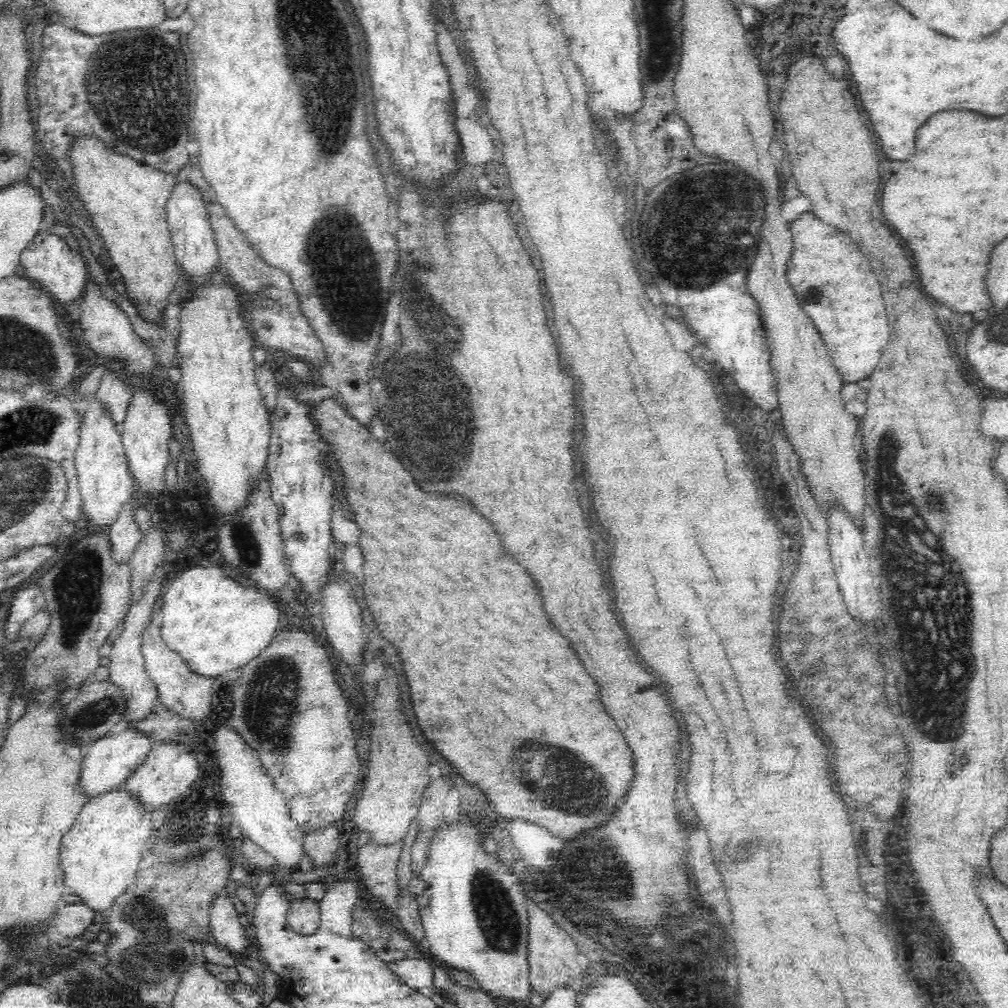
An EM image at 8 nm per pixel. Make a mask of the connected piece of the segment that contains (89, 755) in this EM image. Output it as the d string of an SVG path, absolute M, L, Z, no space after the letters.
M135 729L122 730L120 734L104 735L83 745L83 764L80 772L82 789L86 796L96 796L112 787L124 785L134 769L141 766L150 755L153 745L150 736Z

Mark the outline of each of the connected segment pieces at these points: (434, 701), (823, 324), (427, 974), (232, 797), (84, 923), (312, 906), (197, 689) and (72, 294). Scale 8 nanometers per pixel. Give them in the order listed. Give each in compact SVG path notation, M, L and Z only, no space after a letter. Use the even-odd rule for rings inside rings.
M326 398L318 402L313 417L318 422L322 435L328 441L329 453L339 463L340 474L343 478L344 498L350 502L350 506L356 514L356 522L362 530L360 546L362 546L362 552L366 558L366 566L364 566L361 583L364 594L366 594L368 610L370 610L381 636L390 640L389 644L395 646L397 654L402 660L404 674L411 689L412 708L418 718L418 727L422 728L426 740L438 748L439 753L450 762L453 768L456 767L456 771L464 780L468 778L470 784L480 788L486 798L490 800L494 811L500 813L500 816L505 819L528 820L532 824L550 830L554 836L558 836L560 840L566 840L566 842L576 840L580 836L588 836L590 832L596 832L598 828L606 826L618 814L620 806L626 802L626 794L630 792L630 786L634 782L636 769L634 769L633 753L614 718L609 716L606 707L602 705L596 682L592 680L592 676L588 676L584 672L584 666L582 666L580 658L576 656L576 652L570 648L570 642L562 634L556 634L556 630L542 606L542 596L540 596L540 590L536 588L536 582L512 556L510 556L510 568L508 568L508 564L506 564L508 556L500 544L500 536L496 534L494 526L470 504L470 500L466 500L464 496L460 496L456 492L446 494L446 492L420 490L414 484L410 472L406 472L396 458L392 462L392 451L387 445L377 441L366 425L358 423L337 400ZM528 742L540 742L540 744L556 742L556 750L550 750L548 766L544 766L544 748L536 746L534 750L522 750L522 748L528 748Z
M808 214L790 224L792 258L789 258L786 265L786 279L796 292L806 316L814 322L843 383L854 384L874 372L876 364L882 358L882 348L890 338L880 288L858 246L835 227L830 228L830 225L822 224L814 214ZM808 246L812 250L816 248L818 252L822 248L826 252L836 250L836 254L794 254L796 250L804 252Z
M412 958L386 963L390 970L400 977L403 985L416 989L424 996L432 996L430 990L434 990L433 967L425 958Z
M218 724L214 734L214 755L220 770L220 794L222 800L230 805L236 827L248 835L264 852L268 852L279 871L298 867L303 851L303 832L292 819L288 799L280 789L274 786L258 752L246 742L246 739L226 724Z
M61 904L52 920L52 925L62 938L76 938L84 934L86 928L92 926L96 914L97 912L86 904Z
M306 897L289 903L287 921L291 929L299 935L314 934L320 924L320 911L316 901Z
M155 615L150 620L148 630L142 636L142 654L147 676L154 681L158 700L167 709L176 712L182 718L190 718L200 724L202 718L208 714L210 706L210 686L214 682L214 677L200 676L196 674L186 663L185 660L174 651L171 651L165 640L161 637L161 617Z
M40 230L22 252L20 264L24 268L24 276L40 284L62 306L68 306L76 300L81 290L88 286L86 261L68 247L62 236L56 236L52 232Z

